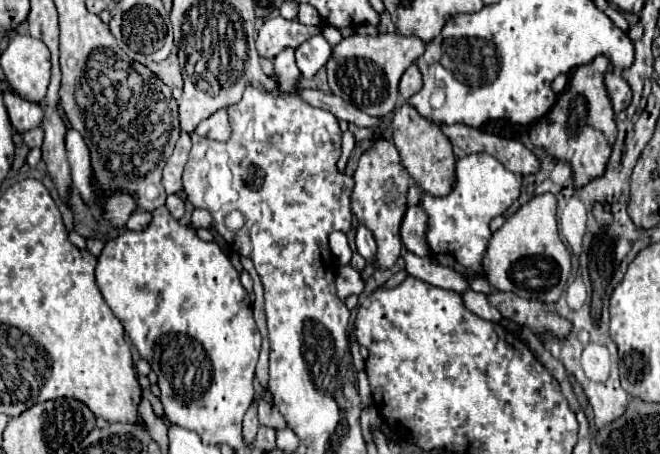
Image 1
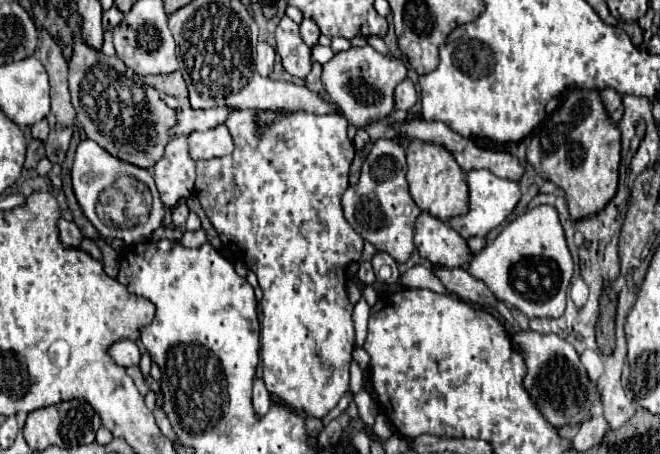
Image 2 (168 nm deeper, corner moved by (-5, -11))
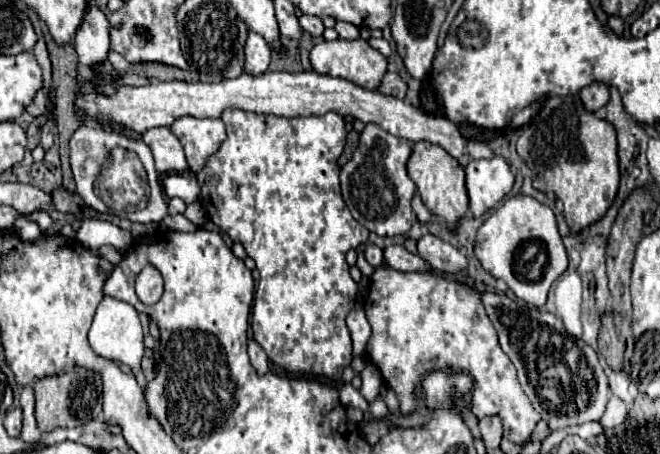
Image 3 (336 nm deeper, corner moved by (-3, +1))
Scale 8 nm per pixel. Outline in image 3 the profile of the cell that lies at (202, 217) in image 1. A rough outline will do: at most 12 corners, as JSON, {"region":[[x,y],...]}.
{"region":[[168,174],[162,188],[168,198],[186,204],[200,200],[194,174]]}

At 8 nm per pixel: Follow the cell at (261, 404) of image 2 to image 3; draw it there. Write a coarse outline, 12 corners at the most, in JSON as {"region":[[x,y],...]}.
{"region":[[254,338],[248,340],[248,356],[258,374],[268,372],[268,356]]}

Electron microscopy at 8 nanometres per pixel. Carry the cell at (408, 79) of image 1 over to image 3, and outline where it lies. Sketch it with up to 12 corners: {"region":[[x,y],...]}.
{"region":[[386,72],[378,90],[404,98],[406,84],[396,72]]}

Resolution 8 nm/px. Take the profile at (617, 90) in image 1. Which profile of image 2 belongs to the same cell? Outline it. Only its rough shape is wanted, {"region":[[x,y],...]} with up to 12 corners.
{"region":[[614,88],[600,92],[612,124],[624,116],[622,96]]}

